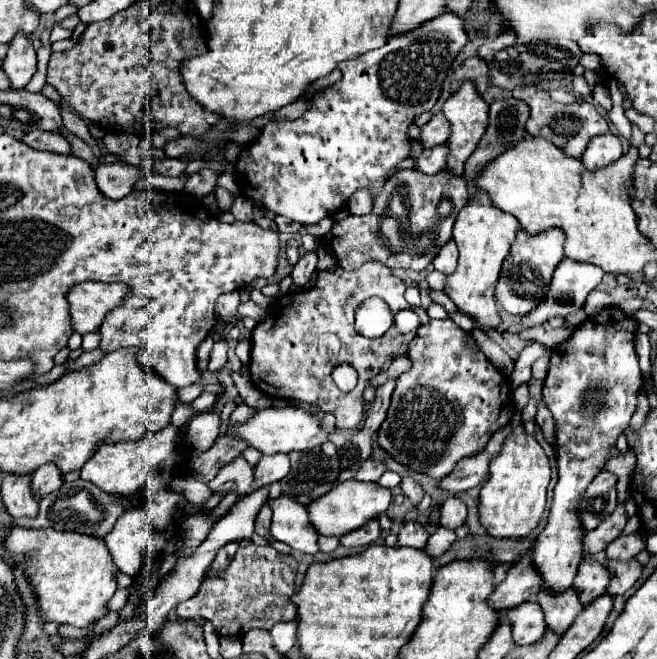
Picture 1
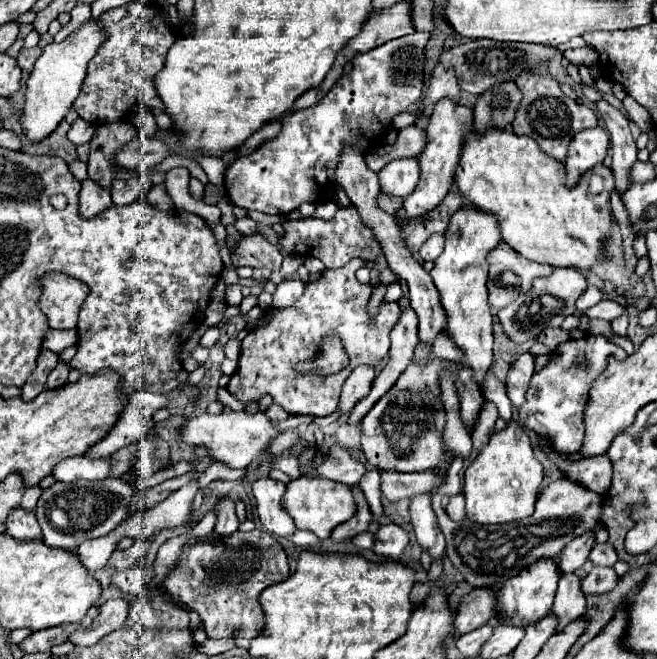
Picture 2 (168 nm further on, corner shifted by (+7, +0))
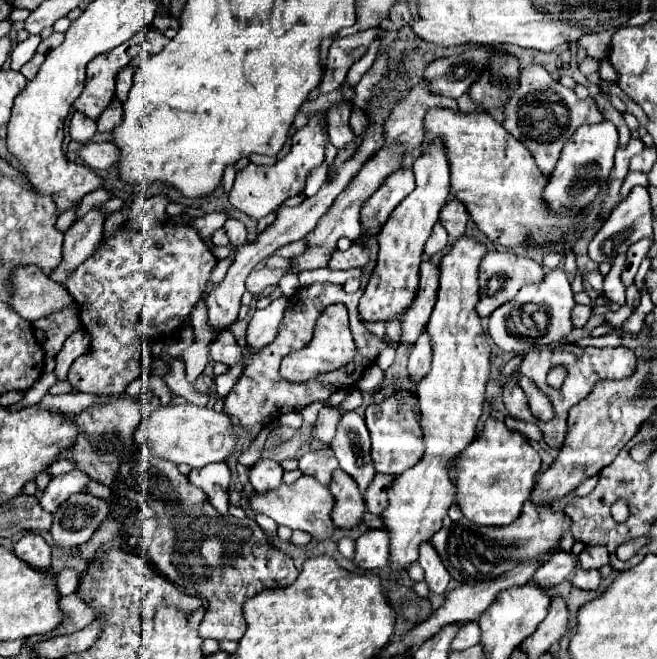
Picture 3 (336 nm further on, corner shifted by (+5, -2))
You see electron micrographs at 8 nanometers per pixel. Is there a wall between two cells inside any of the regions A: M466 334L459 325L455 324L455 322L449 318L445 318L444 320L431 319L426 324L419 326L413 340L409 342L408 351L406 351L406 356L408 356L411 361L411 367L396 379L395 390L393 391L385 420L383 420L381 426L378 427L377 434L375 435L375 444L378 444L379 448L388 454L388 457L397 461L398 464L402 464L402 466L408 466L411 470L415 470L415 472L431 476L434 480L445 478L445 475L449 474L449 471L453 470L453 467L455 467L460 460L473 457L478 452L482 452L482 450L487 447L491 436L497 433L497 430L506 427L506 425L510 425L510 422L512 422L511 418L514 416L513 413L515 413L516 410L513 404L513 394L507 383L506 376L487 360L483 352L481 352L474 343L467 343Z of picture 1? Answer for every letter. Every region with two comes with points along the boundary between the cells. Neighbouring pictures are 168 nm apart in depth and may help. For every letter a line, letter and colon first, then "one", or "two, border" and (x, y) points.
A: one

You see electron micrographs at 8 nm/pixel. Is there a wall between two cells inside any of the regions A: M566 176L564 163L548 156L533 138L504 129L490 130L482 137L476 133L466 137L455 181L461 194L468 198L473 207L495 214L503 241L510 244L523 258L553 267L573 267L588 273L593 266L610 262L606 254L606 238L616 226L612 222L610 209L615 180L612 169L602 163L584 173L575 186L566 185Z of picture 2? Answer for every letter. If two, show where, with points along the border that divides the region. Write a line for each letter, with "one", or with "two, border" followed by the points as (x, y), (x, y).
A: one

